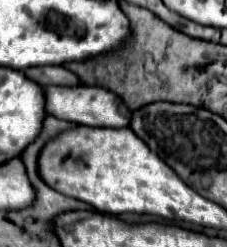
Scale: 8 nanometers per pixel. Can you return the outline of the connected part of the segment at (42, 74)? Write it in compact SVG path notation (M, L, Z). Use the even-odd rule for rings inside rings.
M33 66L29 70L23 70L23 74L41 86L47 86L47 84L77 86L79 84L77 76L63 66Z

